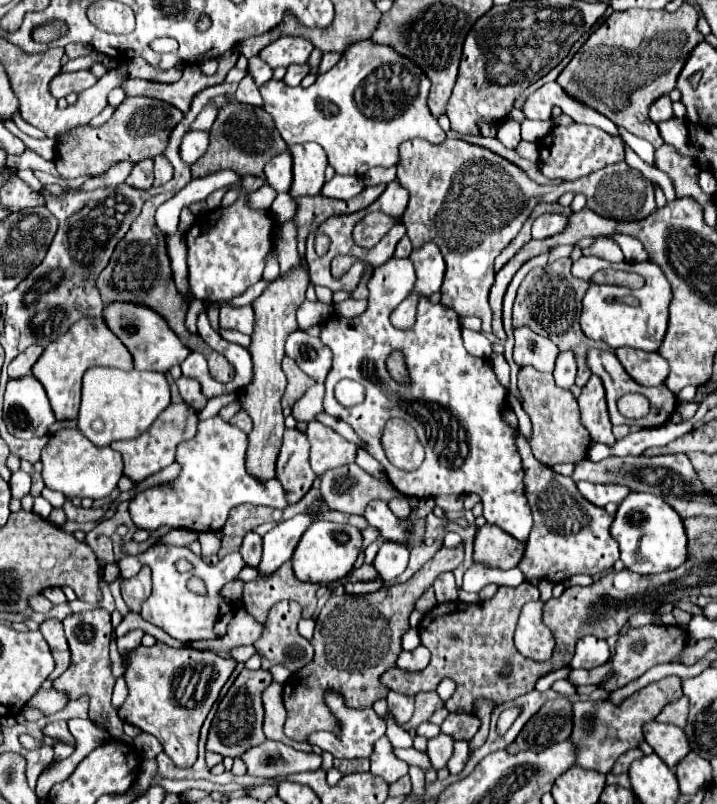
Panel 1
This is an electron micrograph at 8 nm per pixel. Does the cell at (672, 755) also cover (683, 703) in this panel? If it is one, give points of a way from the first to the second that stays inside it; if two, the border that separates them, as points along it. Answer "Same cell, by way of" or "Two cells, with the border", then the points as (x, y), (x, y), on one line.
Two cells, with the border (655, 720), (661, 723), (674, 724), (674, 726), (679, 726), (680, 728), (684, 729)

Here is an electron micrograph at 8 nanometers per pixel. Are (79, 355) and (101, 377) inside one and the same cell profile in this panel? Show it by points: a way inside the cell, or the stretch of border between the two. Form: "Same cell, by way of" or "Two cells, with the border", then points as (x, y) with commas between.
Two cells, with the border (77, 419), (81, 406), (83, 377), (90, 368), (105, 366), (125, 371), (133, 369)

